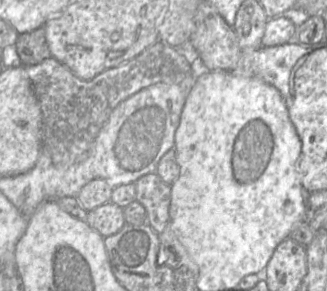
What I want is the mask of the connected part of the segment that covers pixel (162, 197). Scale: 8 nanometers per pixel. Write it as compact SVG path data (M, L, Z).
M149 173L135 182L136 201L143 205L147 213L147 224L161 234L169 221L171 186L157 173Z

